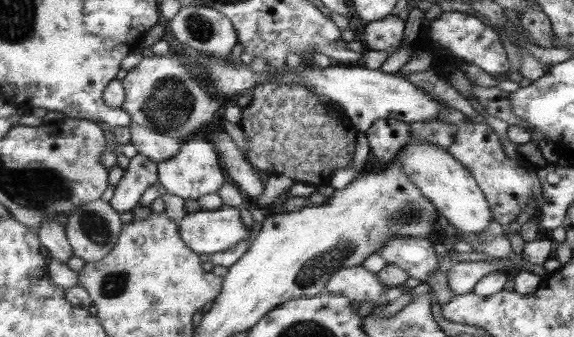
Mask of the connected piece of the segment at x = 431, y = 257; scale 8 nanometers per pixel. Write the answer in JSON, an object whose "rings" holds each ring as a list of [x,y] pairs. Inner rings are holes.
{"rings":[[[402,238],[386,242],[376,255],[406,271],[409,277],[425,283],[428,275],[438,269],[433,244],[427,239]]]}

